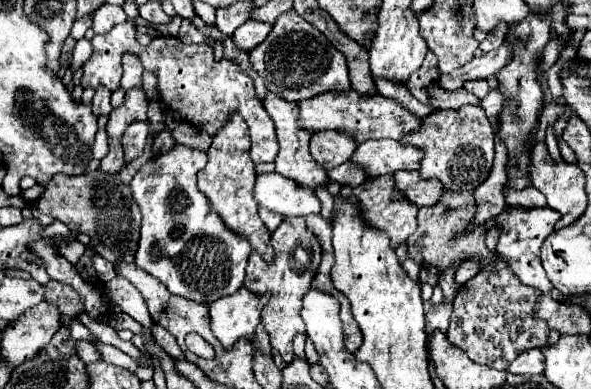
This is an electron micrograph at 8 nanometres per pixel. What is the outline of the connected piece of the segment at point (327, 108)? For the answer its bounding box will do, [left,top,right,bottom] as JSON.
[297,90,421,142]

